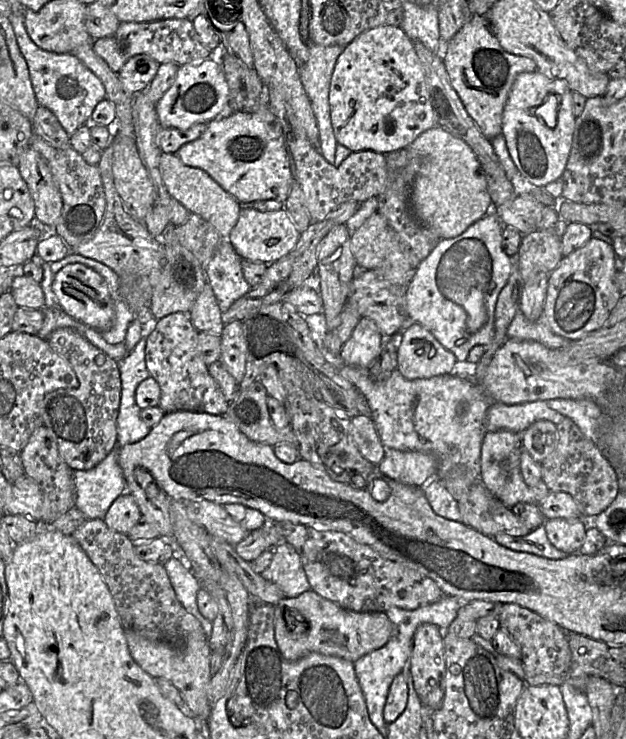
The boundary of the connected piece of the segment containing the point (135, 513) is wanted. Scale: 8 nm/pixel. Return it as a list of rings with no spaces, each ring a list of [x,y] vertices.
[[[126,492],[114,500],[104,517],[104,522],[110,529],[128,535],[140,517],[138,504],[133,496]]]

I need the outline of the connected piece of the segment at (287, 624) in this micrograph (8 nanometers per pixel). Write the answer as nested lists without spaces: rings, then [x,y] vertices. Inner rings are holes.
[[[312,590],[296,597],[284,597],[274,607],[275,641],[288,661],[296,661],[316,652],[355,663],[366,654],[383,647],[397,634],[397,628],[385,612],[358,613],[346,610]],[[284,609],[289,609],[287,621],[283,617]]]

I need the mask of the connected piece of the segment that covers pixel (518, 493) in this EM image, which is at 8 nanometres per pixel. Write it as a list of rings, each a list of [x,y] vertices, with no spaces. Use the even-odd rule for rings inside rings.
[[[499,430],[484,434],[480,450],[481,481],[489,492],[510,509],[519,502],[537,504],[531,487],[525,483],[521,475],[521,450],[521,433]]]

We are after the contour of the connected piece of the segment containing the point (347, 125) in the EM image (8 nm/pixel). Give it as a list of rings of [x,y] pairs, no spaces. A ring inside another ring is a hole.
[[[382,25],[366,30],[345,47],[332,73],[329,110],[337,143],[352,152],[372,150],[386,155],[406,148],[421,133],[437,126],[414,43],[401,26]]]

